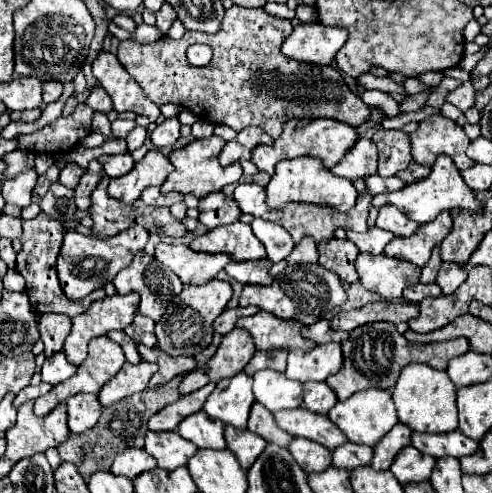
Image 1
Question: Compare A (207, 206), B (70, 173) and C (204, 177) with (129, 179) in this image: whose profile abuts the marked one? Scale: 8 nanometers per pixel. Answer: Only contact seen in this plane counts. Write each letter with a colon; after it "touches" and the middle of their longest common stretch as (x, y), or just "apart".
A: apart
B: apart
C: touches (170, 172)

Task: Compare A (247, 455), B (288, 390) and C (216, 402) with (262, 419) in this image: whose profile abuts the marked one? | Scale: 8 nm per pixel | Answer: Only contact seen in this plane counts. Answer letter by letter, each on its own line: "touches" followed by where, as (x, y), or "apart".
A: touches (258, 434)
B: touches (264, 406)
C: touches (248, 414)

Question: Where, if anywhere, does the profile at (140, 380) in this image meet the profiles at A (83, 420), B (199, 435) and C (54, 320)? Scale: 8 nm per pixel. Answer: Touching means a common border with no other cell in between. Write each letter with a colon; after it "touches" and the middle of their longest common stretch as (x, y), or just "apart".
A: touches (99, 401)
B: apart
C: apart

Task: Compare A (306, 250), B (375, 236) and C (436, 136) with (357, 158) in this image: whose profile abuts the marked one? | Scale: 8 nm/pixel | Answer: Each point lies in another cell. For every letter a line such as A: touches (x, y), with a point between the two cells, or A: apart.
A: apart
B: apart
C: apart

